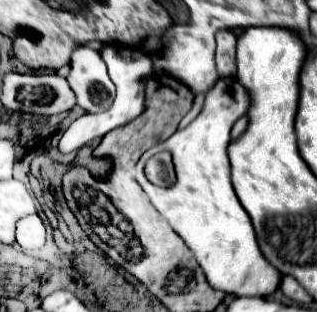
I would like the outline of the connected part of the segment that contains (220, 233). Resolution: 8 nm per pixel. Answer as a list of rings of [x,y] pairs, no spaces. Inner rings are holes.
[[[232,76],[232,78],[218,78],[216,84],[206,92],[206,102],[198,118],[186,126],[184,130],[178,130],[172,134],[168,140],[152,146],[138,162],[136,166],[136,178],[144,192],[148,194],[150,202],[156,206],[156,210],[168,220],[168,224],[184,238],[192,254],[196,256],[198,264],[202,266],[208,282],[212,288],[222,290],[226,294],[236,294],[236,296],[268,296],[270,292],[276,290],[280,284],[280,272],[268,264],[268,260],[262,256],[256,234],[252,228],[250,216],[244,212],[234,188],[232,188],[232,178],[230,178],[230,160],[228,160],[228,144],[230,144],[230,130],[234,122],[244,116],[250,108],[250,96],[248,90]],[[168,150],[174,156],[174,168],[176,168],[176,182],[162,190],[162,186],[150,184],[148,178],[144,176],[144,164],[150,156],[156,152]]]

